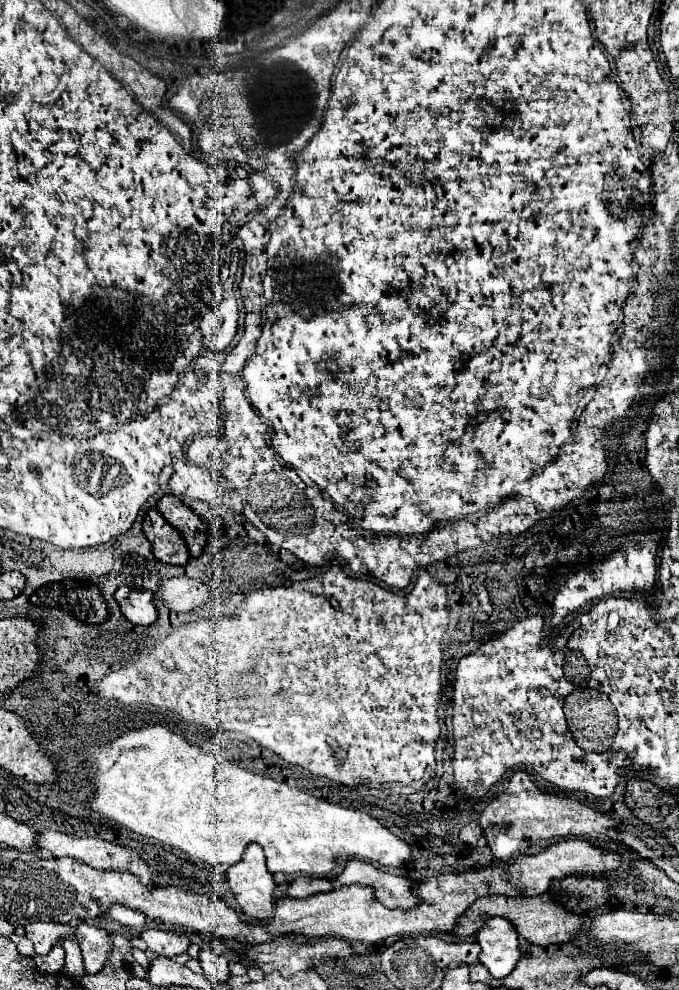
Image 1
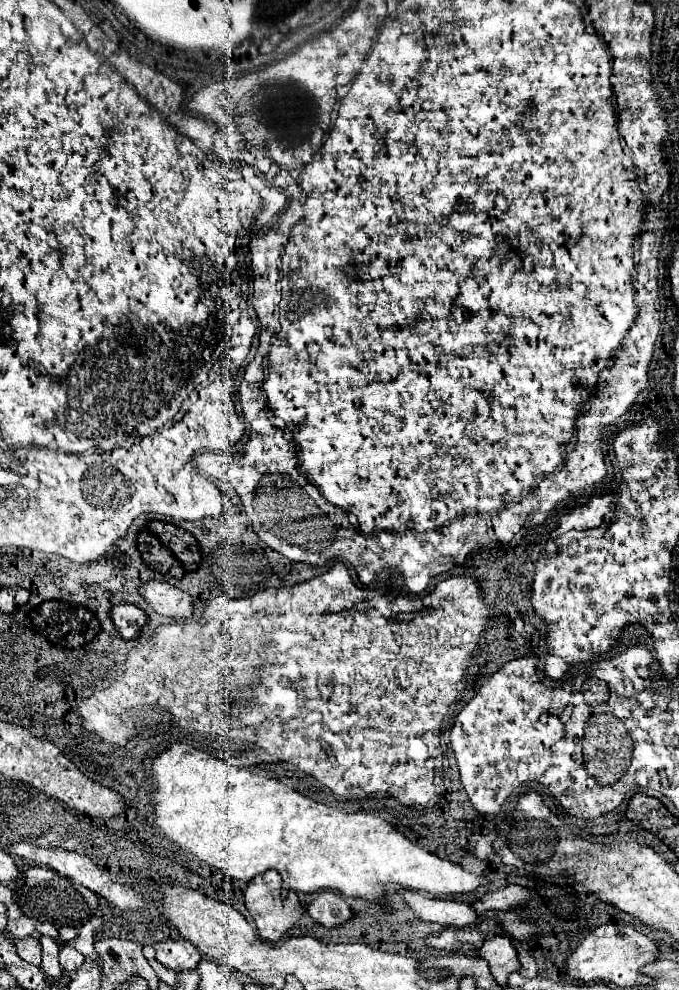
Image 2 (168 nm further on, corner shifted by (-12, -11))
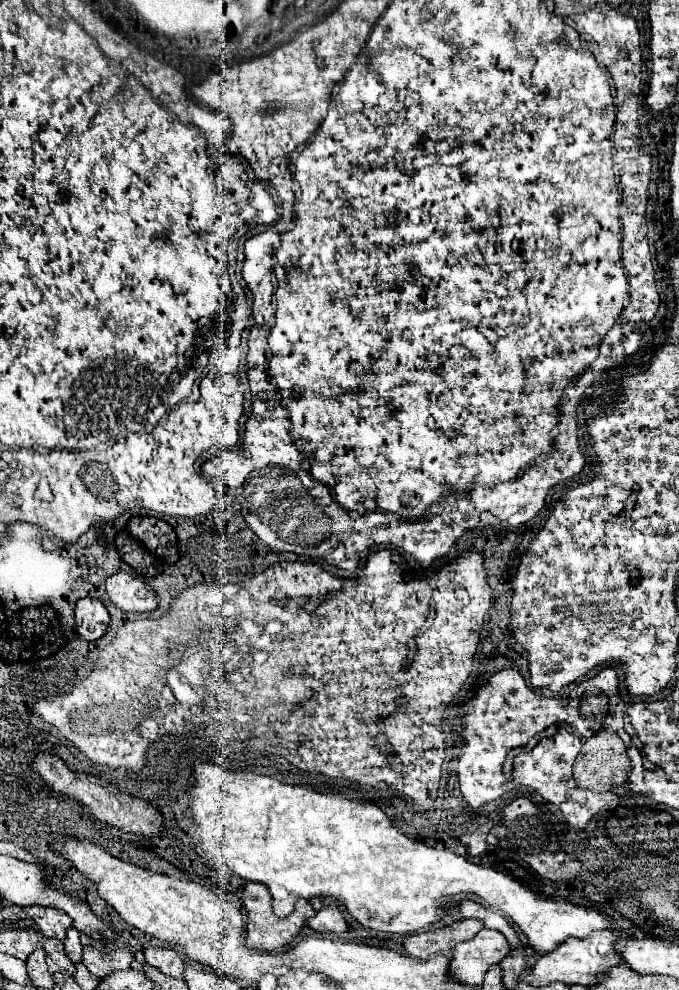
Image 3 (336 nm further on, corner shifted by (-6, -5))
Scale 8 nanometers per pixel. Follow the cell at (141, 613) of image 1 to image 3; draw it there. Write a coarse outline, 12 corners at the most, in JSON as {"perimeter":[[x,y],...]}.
{"perimeter":[[99,599],[75,603],[73,631],[85,641],[105,635],[109,613]]}

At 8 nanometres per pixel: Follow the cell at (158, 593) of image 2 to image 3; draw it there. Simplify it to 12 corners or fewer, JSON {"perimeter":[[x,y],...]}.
{"perimeter":[[129,573],[105,579],[105,593],[121,611],[157,607],[155,593]]}

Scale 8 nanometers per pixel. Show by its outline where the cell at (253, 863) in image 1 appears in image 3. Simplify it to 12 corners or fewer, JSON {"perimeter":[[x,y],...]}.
{"perimeter":[[247,883],[247,947],[287,949],[315,909],[299,899],[287,919],[275,917],[269,889]]}

